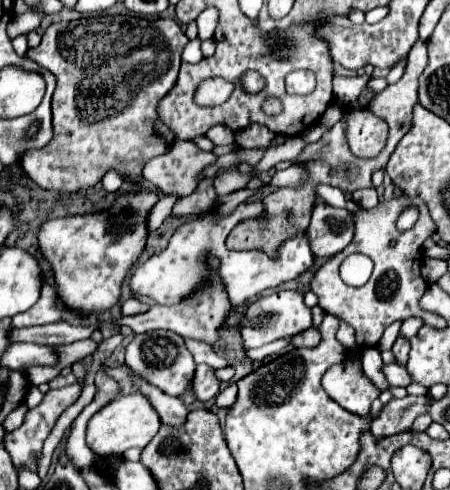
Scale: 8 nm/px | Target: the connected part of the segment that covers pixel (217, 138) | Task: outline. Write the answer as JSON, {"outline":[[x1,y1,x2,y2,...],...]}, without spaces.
{"outline":[[216,125,210,128,206,136,218,146,225,146,235,142,234,131,222,125]]}

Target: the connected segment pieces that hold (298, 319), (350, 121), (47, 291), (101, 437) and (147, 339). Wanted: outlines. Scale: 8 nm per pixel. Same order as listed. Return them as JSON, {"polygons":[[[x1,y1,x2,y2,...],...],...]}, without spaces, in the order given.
{"polygons":[[[282,290,282,292,270,294,270,296,262,296,256,302,248,304,240,318,238,332,240,332,244,348,250,350,250,348,258,348,268,342,274,342,278,338,296,336,296,334,308,330,310,326,312,326,312,312,304,304,304,294,294,292,294,290]],[[365,107,357,110,357,116,343,114,342,121,346,124,344,132,352,154,358,158,376,156,384,148,388,124]],[[44,282,42,288,40,288,38,302,30,310,16,314,12,318,12,326,16,326,16,328,42,326,42,324,48,324,48,322,62,322,62,320,70,320,70,322,76,322,76,324,88,324,88,320,82,318,80,314,66,310,58,300,56,288,48,282]],[[140,392,118,396,114,402,108,402,100,412,96,412,86,426,86,444,98,456,122,456,128,448,144,448,160,428,160,418,148,400]],[[152,330,152,332,136,334,132,342,126,346,126,364,134,372,138,372,146,382,158,386,160,390,172,396,180,396,184,394,186,388,190,388,196,370,196,364,192,362,192,354,184,346,184,338,168,330]]]}

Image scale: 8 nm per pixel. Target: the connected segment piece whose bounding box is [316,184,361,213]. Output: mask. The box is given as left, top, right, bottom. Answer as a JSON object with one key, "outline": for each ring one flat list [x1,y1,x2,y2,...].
{"outline":[[321,184,316,188,316,194,327,204,334,207,345,208,351,213,356,213,361,209,353,200,345,199,344,193,337,187]]}

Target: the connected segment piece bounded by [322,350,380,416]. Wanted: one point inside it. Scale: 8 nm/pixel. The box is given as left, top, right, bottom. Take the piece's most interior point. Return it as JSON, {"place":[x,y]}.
{"place":[345,382]}

